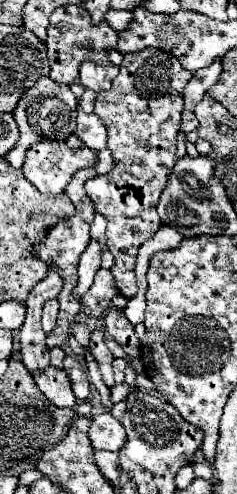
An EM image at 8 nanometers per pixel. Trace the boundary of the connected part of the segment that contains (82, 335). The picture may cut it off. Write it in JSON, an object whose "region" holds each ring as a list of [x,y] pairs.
{"region":[[[84,322],[72,324],[72,336],[74,336],[82,346],[88,346],[88,342],[90,342],[90,330],[88,330],[88,326],[86,326]]]}

